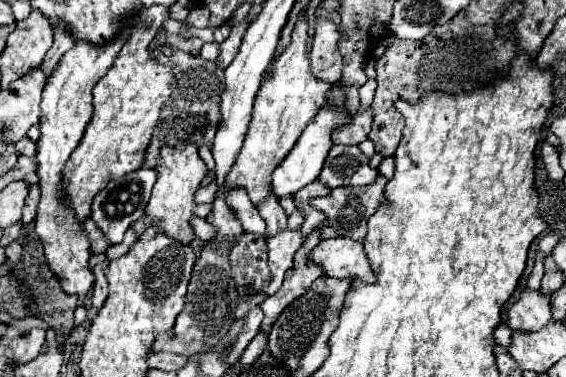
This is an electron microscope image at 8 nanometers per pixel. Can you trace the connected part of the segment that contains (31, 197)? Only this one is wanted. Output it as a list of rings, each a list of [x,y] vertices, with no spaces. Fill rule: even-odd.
[[[31,184],[27,200],[25,200],[25,206],[23,206],[23,222],[25,224],[35,220],[35,208],[37,208],[37,204],[39,204],[39,184]]]

